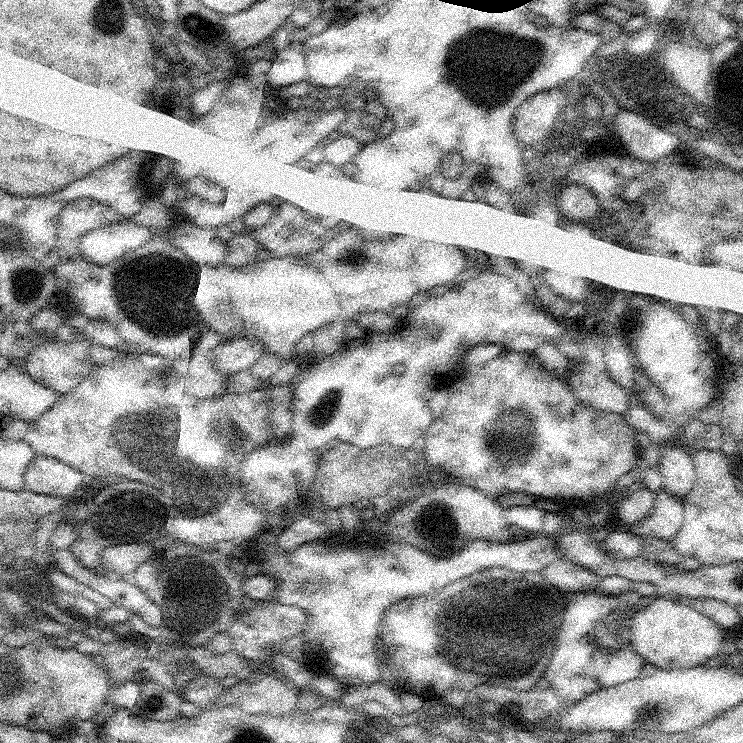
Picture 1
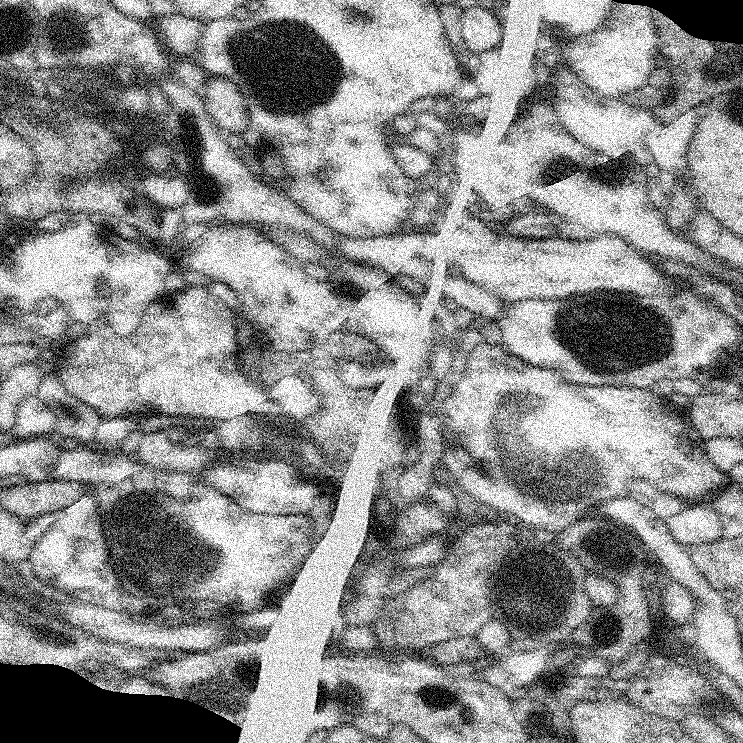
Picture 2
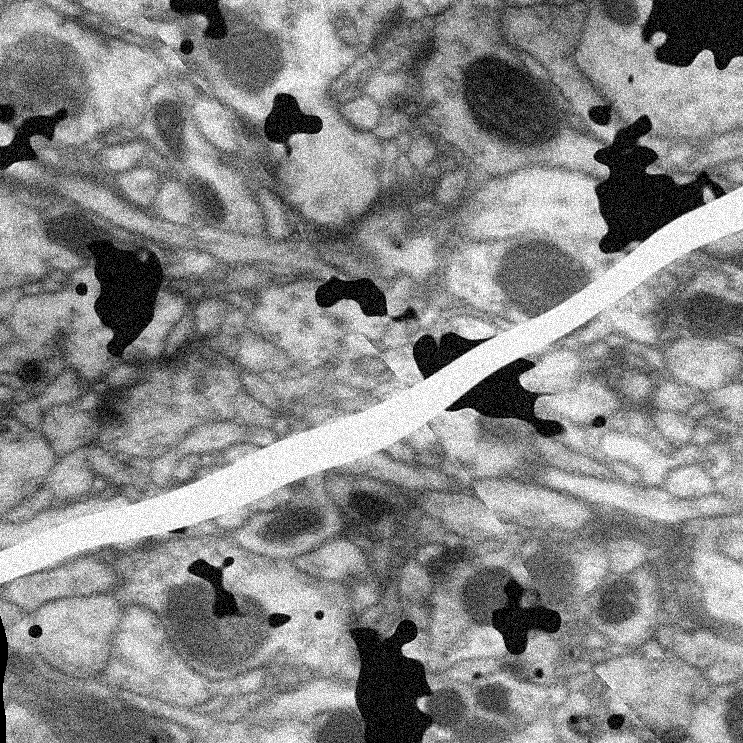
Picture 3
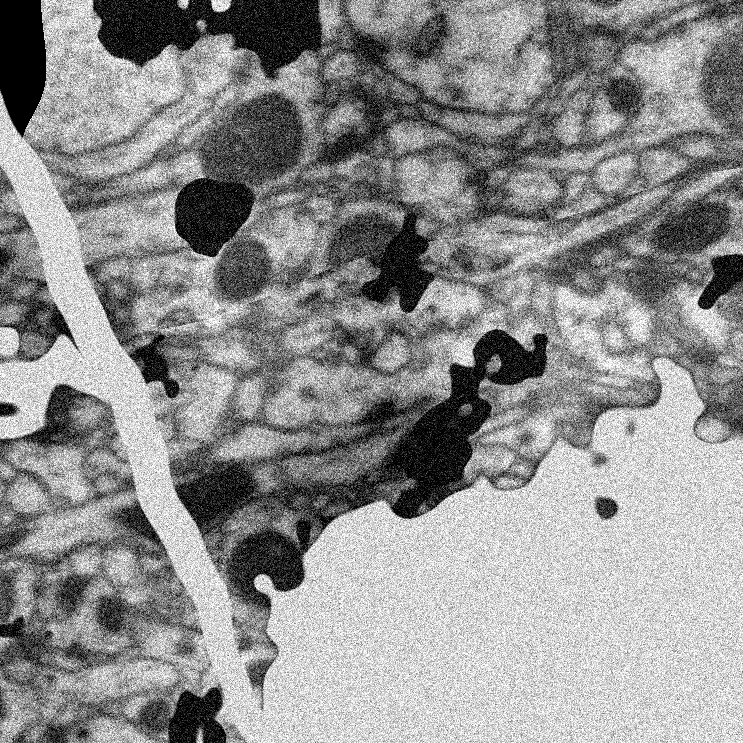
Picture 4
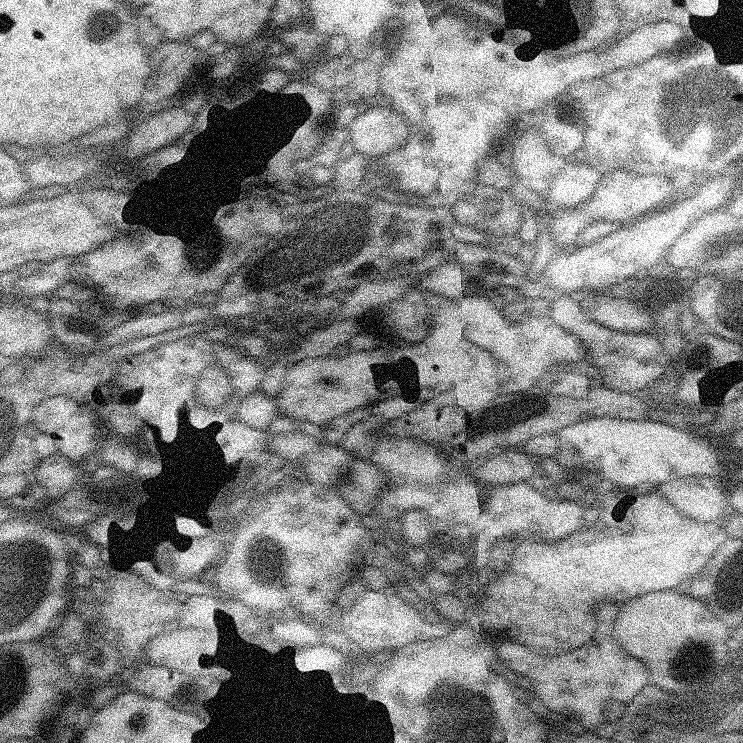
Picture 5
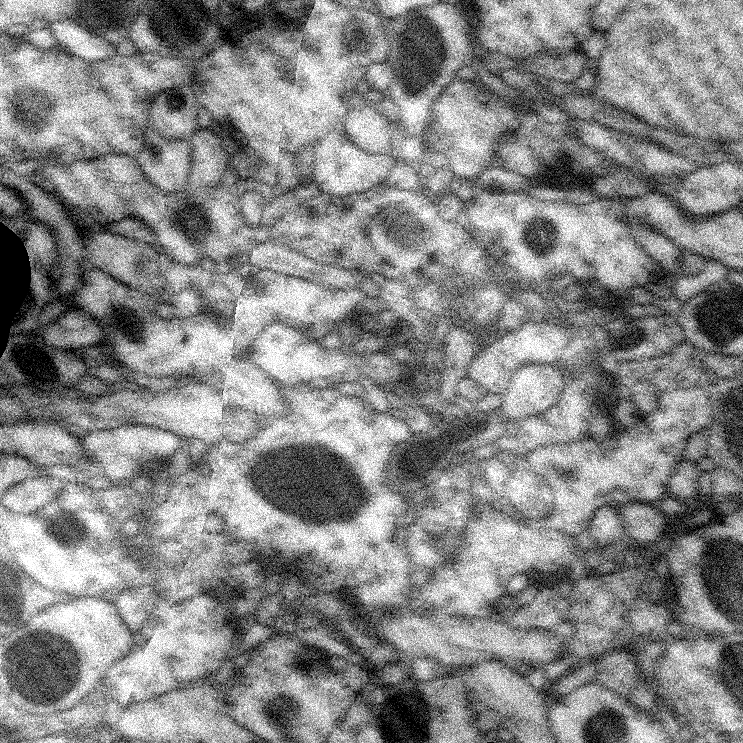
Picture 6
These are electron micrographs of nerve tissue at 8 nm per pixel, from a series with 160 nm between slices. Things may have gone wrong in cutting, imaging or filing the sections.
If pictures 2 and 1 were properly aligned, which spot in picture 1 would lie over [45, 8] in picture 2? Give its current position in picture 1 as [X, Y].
[723, 61]

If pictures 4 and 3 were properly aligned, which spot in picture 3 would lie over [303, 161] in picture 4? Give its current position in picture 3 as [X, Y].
[458, 140]

